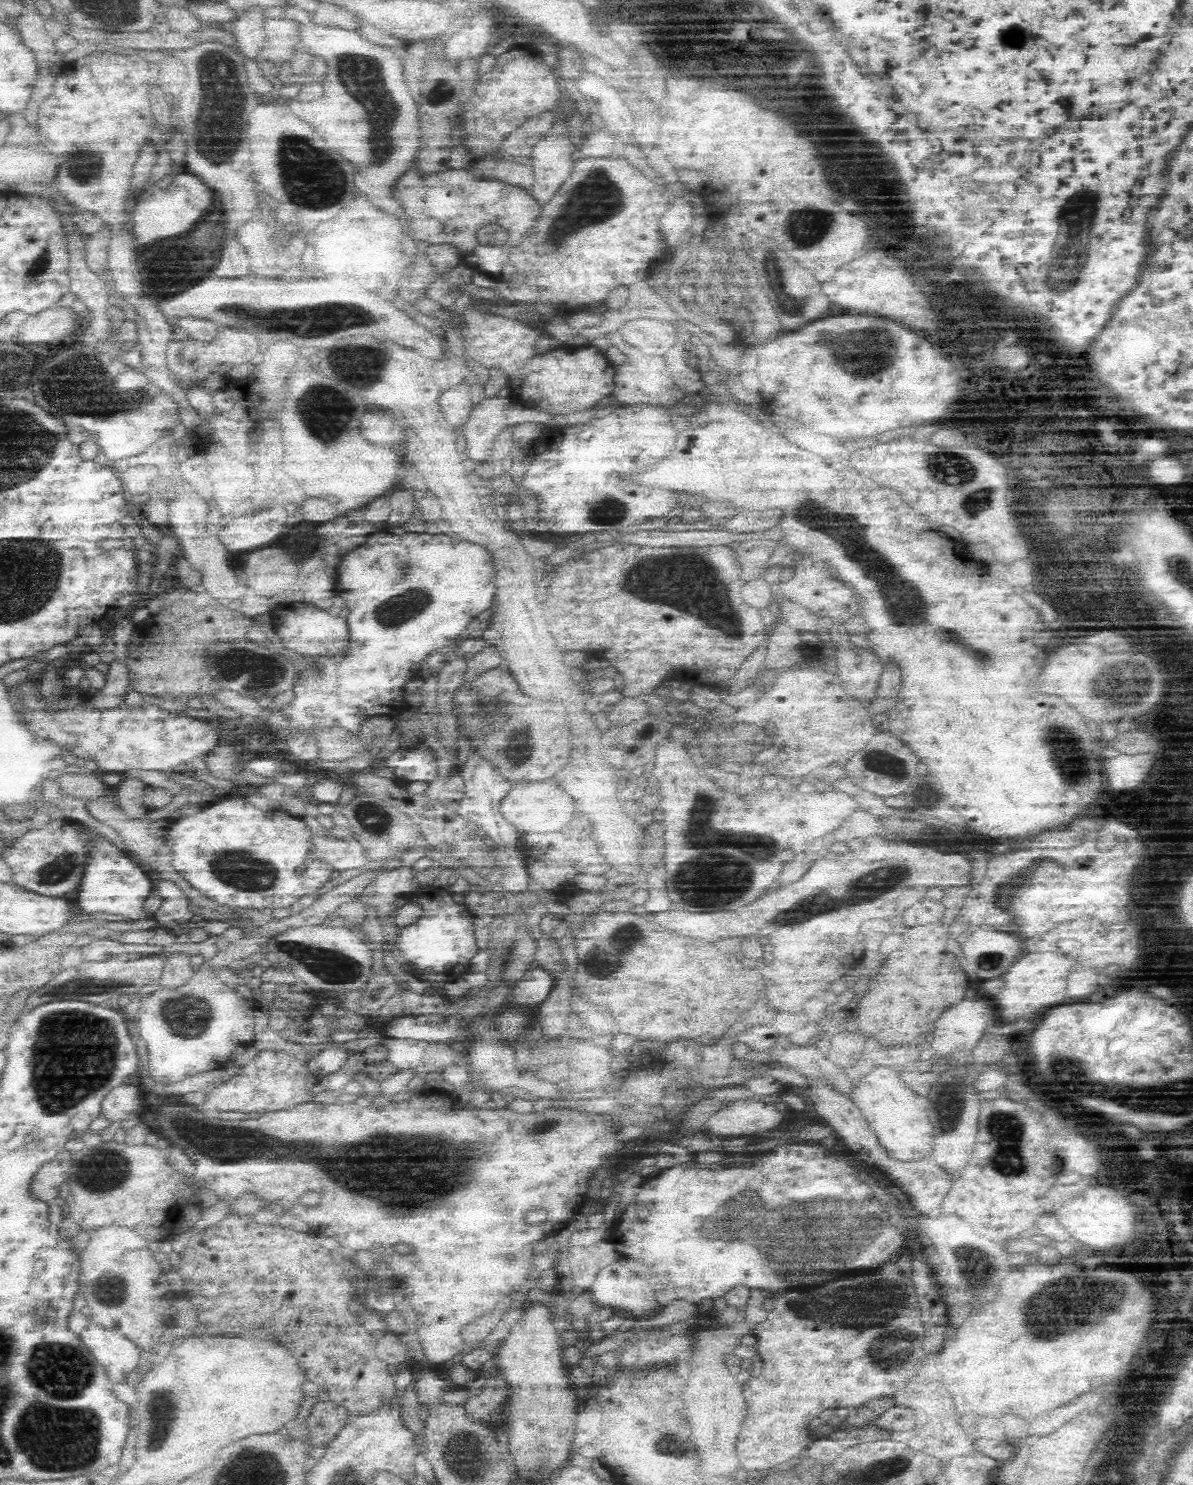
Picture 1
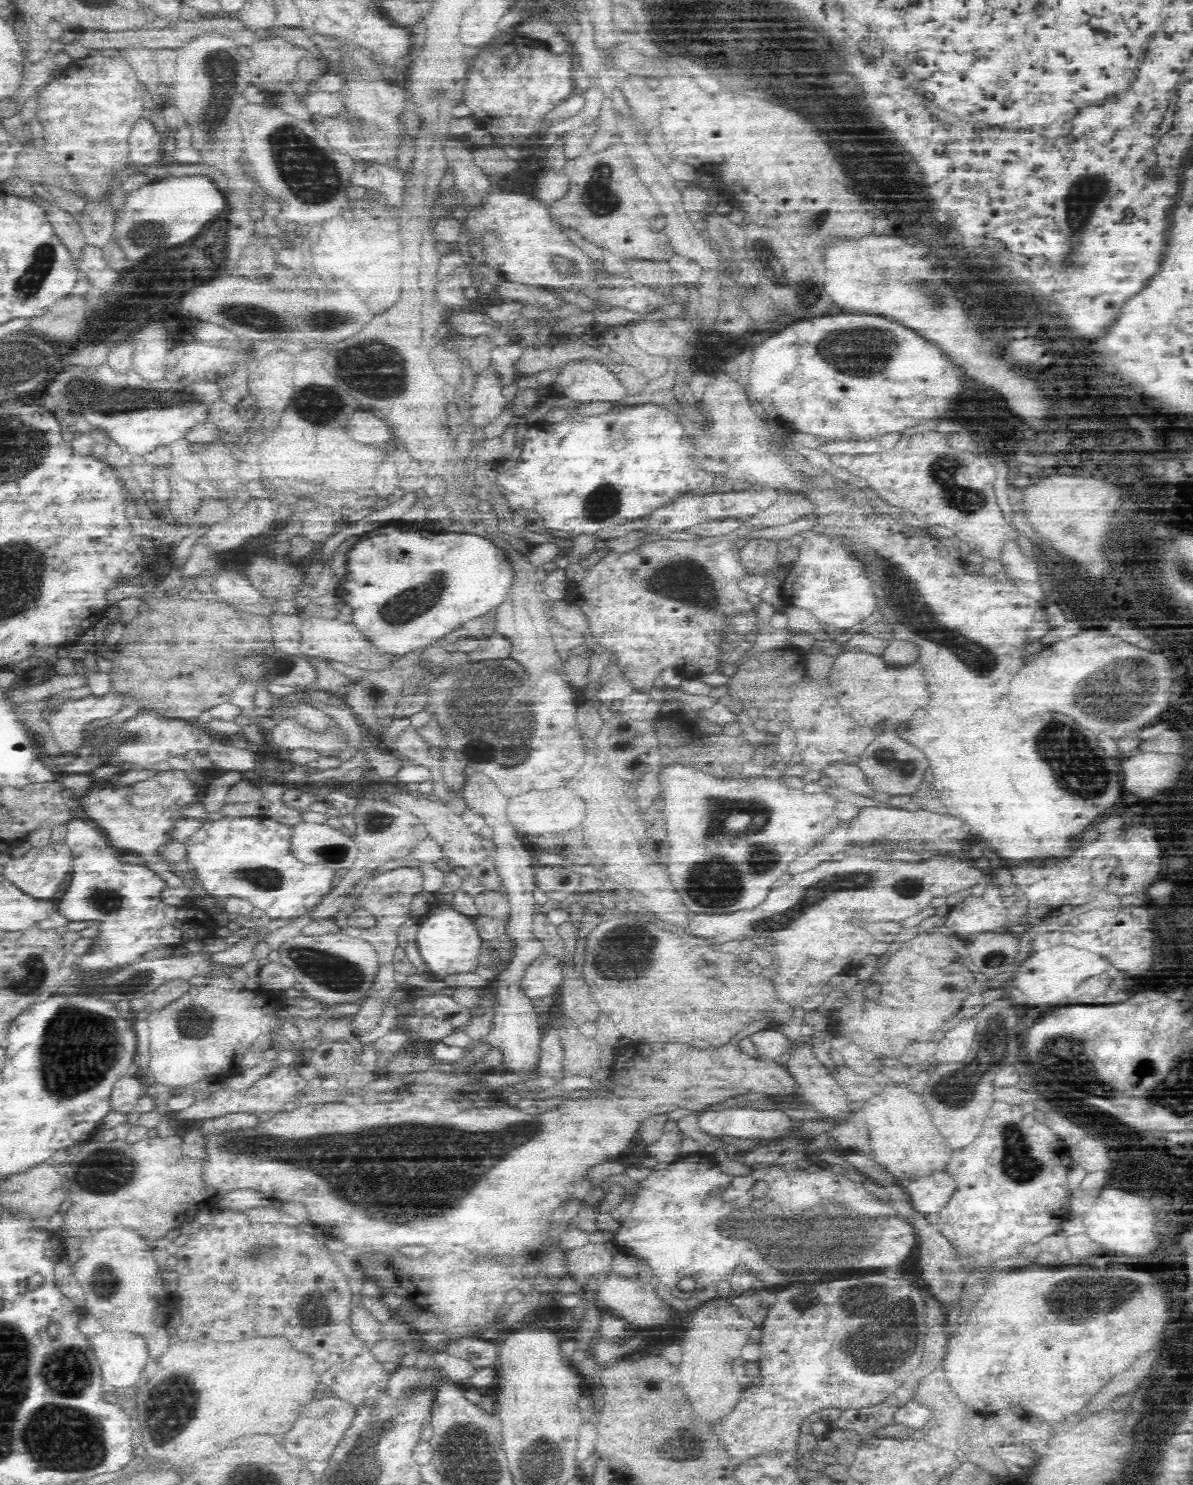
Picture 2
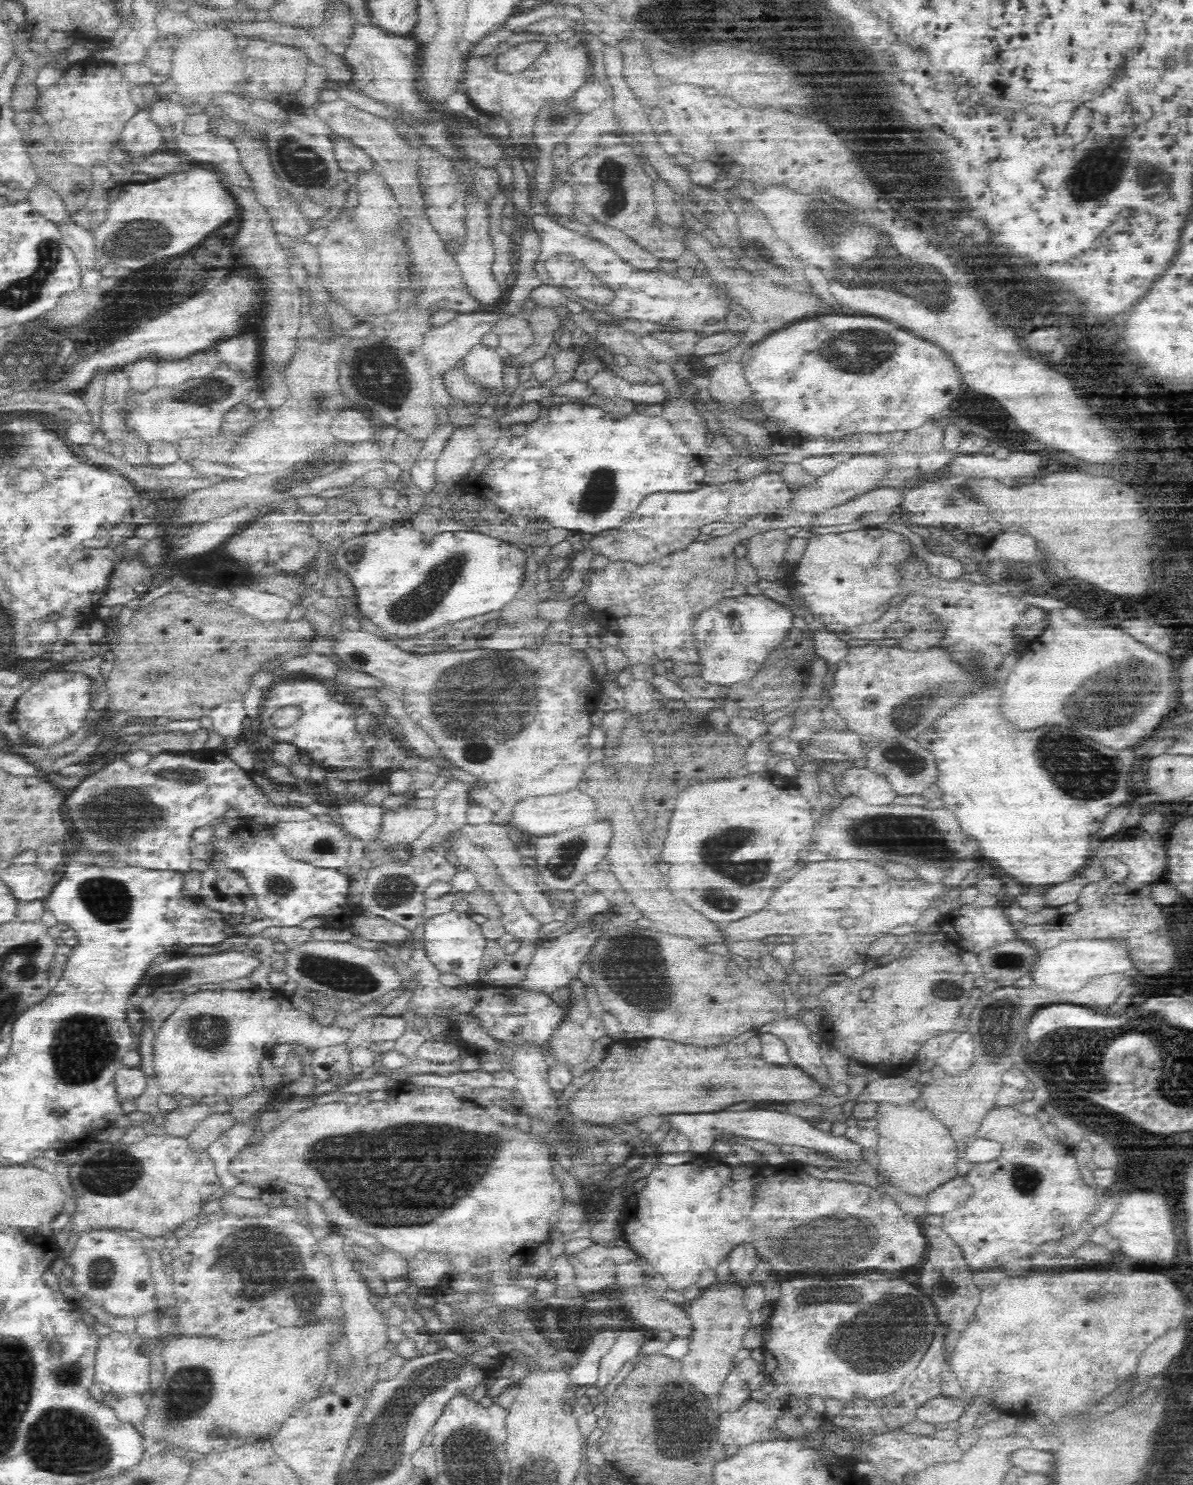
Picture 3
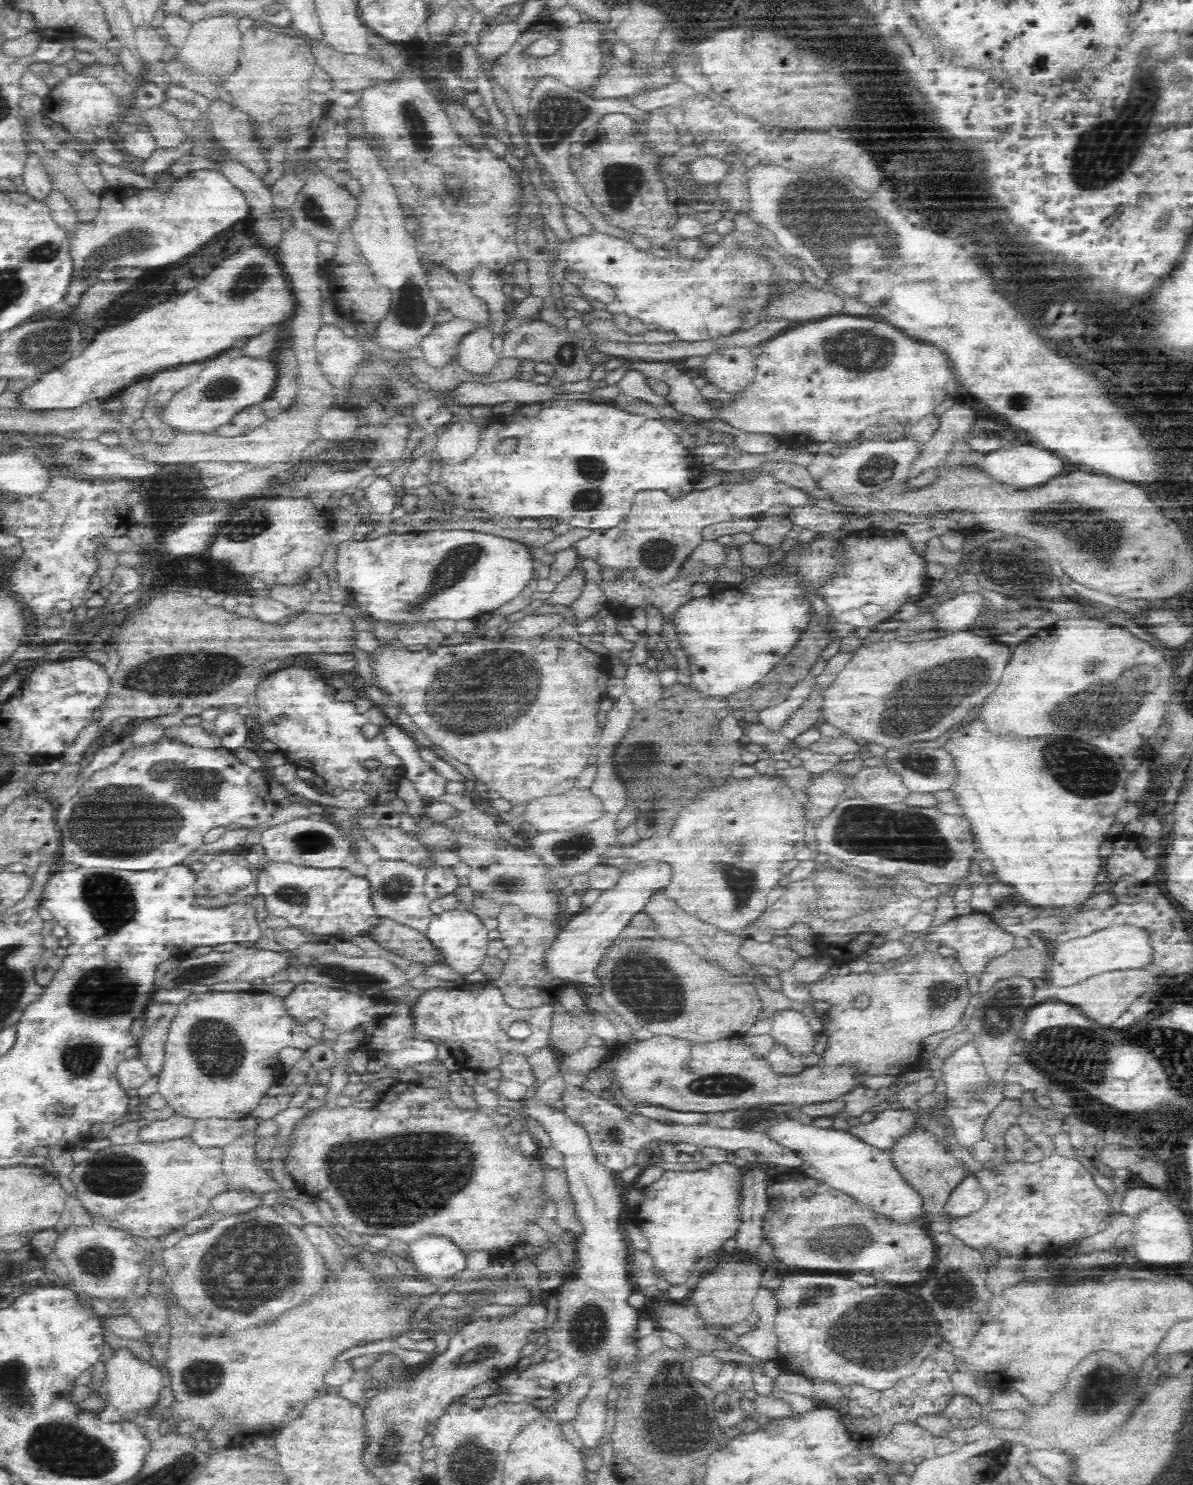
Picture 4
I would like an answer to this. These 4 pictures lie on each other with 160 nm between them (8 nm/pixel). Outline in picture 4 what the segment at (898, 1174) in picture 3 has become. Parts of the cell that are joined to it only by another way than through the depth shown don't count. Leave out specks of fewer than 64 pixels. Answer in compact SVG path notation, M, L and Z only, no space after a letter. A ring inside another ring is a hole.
M919 1124L901 1134L888 1148L888 1151L894 1168L906 1184L921 1196L923 1210L931 1214L942 1214L948 1195L968 1174L966 1167L959 1164L959 1161L952 1155L952 1151L938 1140L938 1136Z

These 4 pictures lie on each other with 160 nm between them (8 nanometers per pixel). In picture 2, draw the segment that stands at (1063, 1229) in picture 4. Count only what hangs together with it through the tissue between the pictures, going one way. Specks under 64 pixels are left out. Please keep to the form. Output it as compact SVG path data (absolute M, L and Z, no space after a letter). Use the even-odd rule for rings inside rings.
M993 1101L990 1108L987 1110L985 1121L983 1122L982 1130L976 1137L976 1140L969 1144L966 1148L963 1148L958 1155L952 1155L948 1164L946 1164L945 1171L954 1179L955 1189L952 1193L950 1202L946 1204L946 1208L942 1208L938 1214L940 1214L940 1226L942 1226L942 1234L950 1240L952 1246L958 1246L958 1250L966 1256L974 1255L978 1256L980 1260L1004 1260L1004 1258L1010 1258L1014 1254L1020 1252L1020 1244L1036 1244L1038 1240L1042 1240L1044 1236L1050 1236L1056 1232L1058 1224L1064 1220L1064 1214L1062 1210L1066 1212L1068 1210L1068 1187L1064 1188L1064 1176L1068 1174L1068 1168L1070 1168L1070 1158L1068 1158L1068 1152L1060 1152L1060 1140L1056 1140L1056 1135L1052 1134L1050 1129L1044 1122L1038 1122L1036 1116L1032 1115L1032 1111L1029 1107L1014 1106L1000 1101Z

